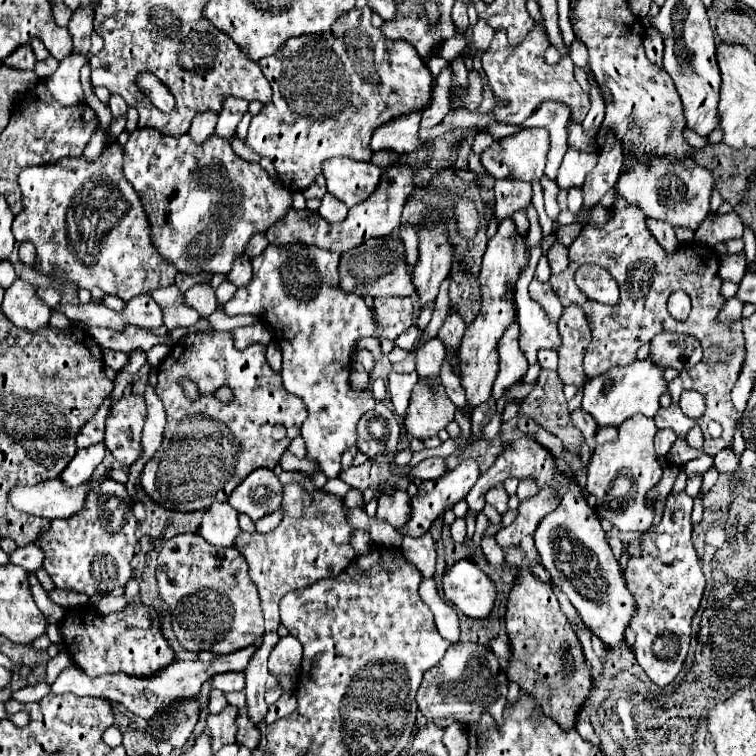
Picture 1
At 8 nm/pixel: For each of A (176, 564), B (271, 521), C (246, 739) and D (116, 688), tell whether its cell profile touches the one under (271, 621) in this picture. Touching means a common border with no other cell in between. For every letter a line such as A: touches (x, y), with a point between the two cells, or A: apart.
A: touches (255, 588)
B: touches (276, 526)
C: touches (251, 724)
D: touches (251, 657)

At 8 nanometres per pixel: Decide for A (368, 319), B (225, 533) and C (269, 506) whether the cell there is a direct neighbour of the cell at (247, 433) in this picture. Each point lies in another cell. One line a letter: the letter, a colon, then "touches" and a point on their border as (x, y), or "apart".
A: touches (295, 396)
B: touches (214, 501)
C: touches (246, 477)

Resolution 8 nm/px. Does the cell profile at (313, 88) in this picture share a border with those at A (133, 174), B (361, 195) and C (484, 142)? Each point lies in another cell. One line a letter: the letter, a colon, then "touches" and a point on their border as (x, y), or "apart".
A: touches (284, 186)
B: touches (343, 156)
C: apart

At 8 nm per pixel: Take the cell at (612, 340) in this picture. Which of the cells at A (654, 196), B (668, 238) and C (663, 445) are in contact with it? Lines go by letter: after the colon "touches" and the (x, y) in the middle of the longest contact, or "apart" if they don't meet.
A: touches (633, 204)
B: touches (657, 241)
C: touches (674, 440)

